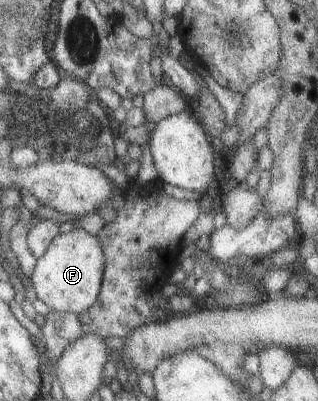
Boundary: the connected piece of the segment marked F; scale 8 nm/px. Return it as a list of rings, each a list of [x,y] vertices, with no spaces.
[[[76,226],[67,233],[56,235],[42,255],[35,258],[35,265],[28,283],[34,288],[37,299],[50,312],[70,312],[78,315],[86,311],[99,294],[104,256],[95,235]]]

